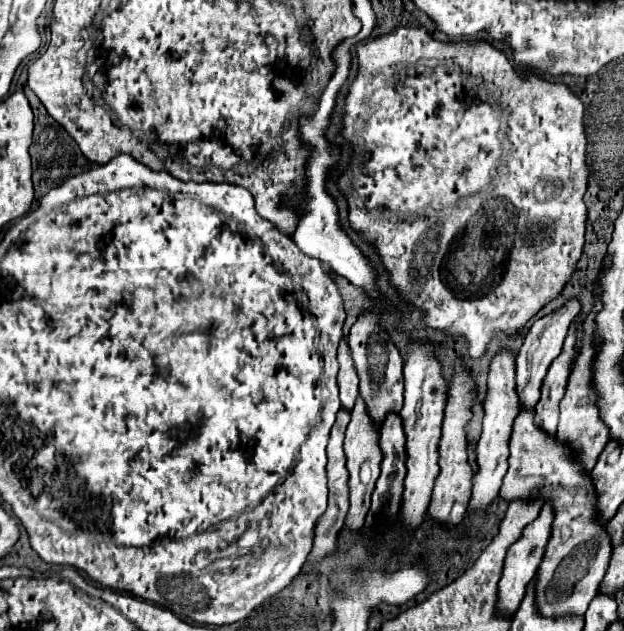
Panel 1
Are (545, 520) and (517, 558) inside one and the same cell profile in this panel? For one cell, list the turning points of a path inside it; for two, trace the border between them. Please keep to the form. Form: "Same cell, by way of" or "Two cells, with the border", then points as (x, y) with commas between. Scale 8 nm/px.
Same cell, by way of (527, 549)

